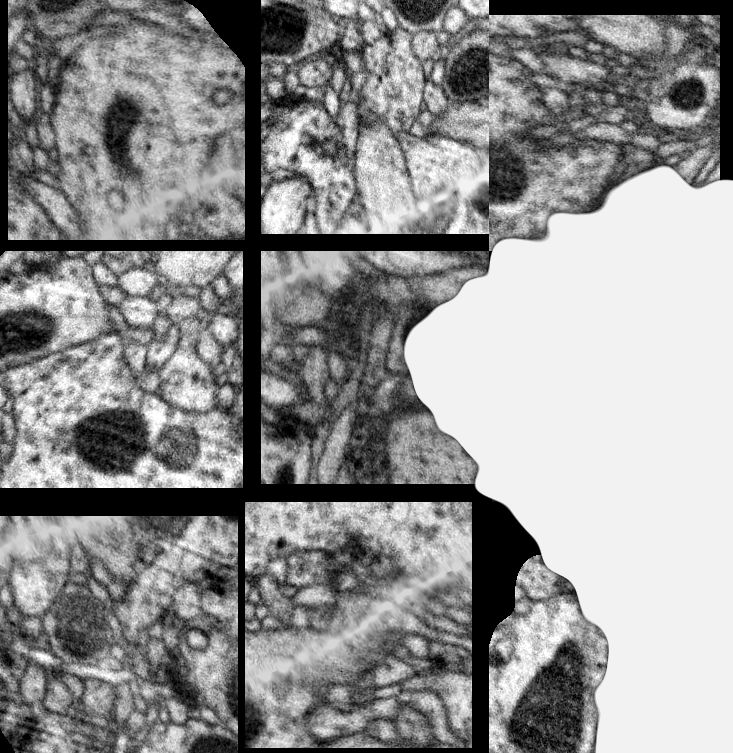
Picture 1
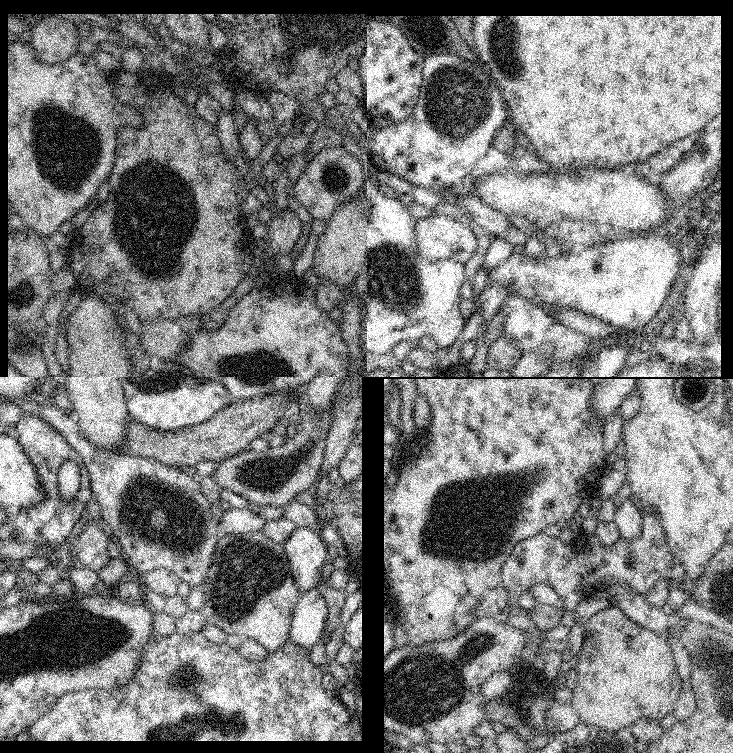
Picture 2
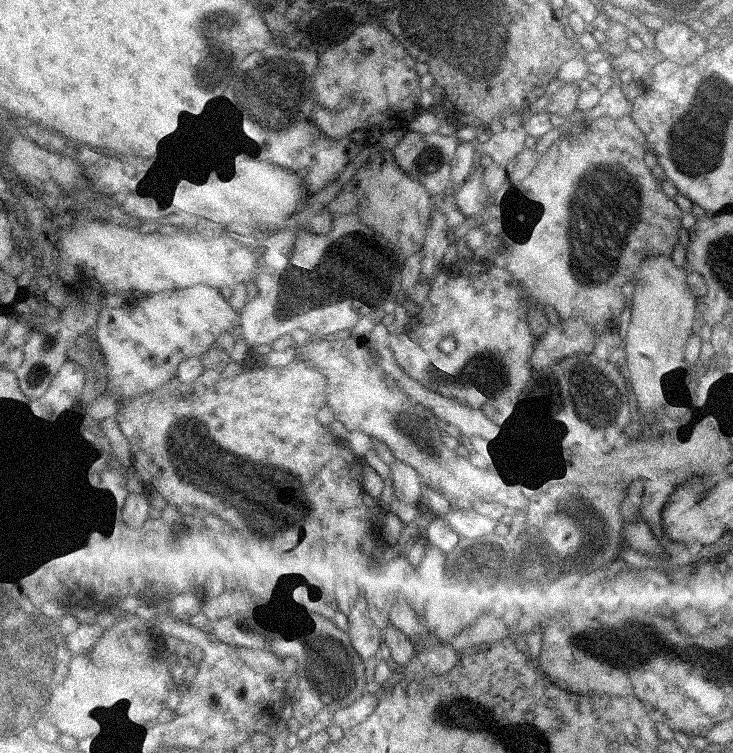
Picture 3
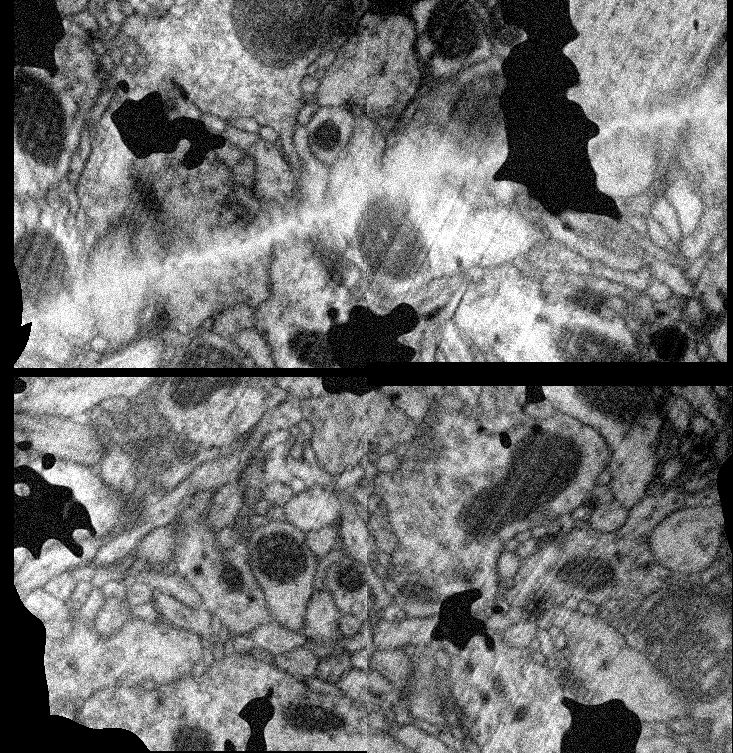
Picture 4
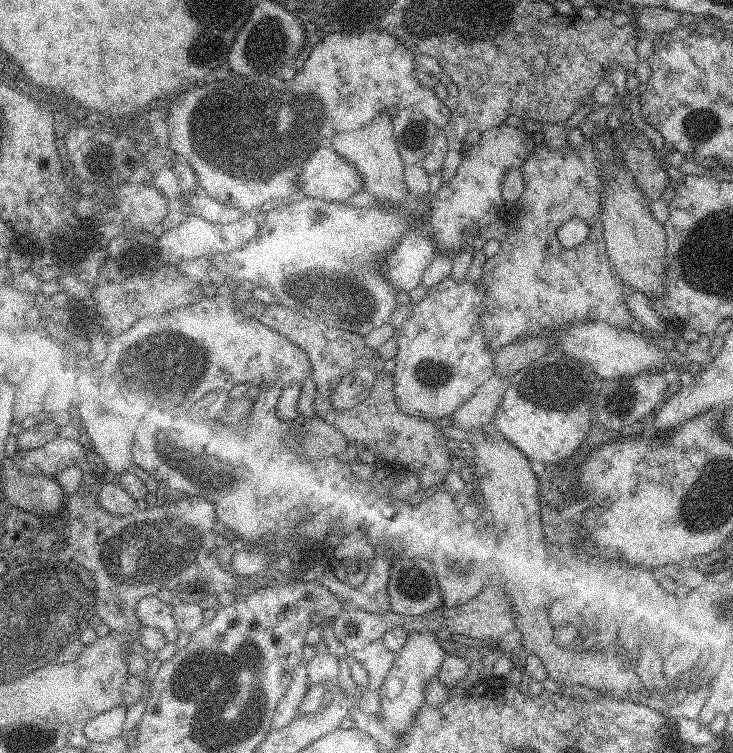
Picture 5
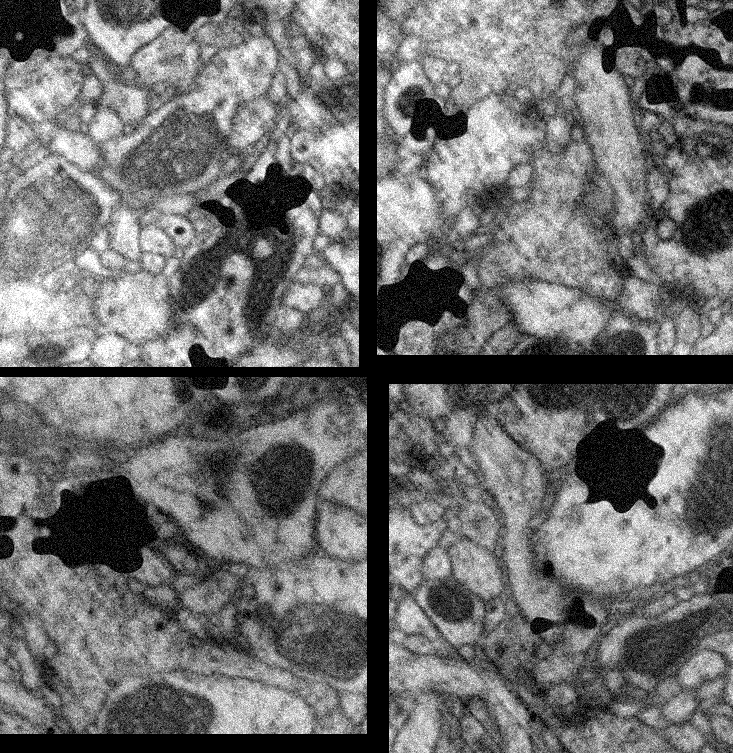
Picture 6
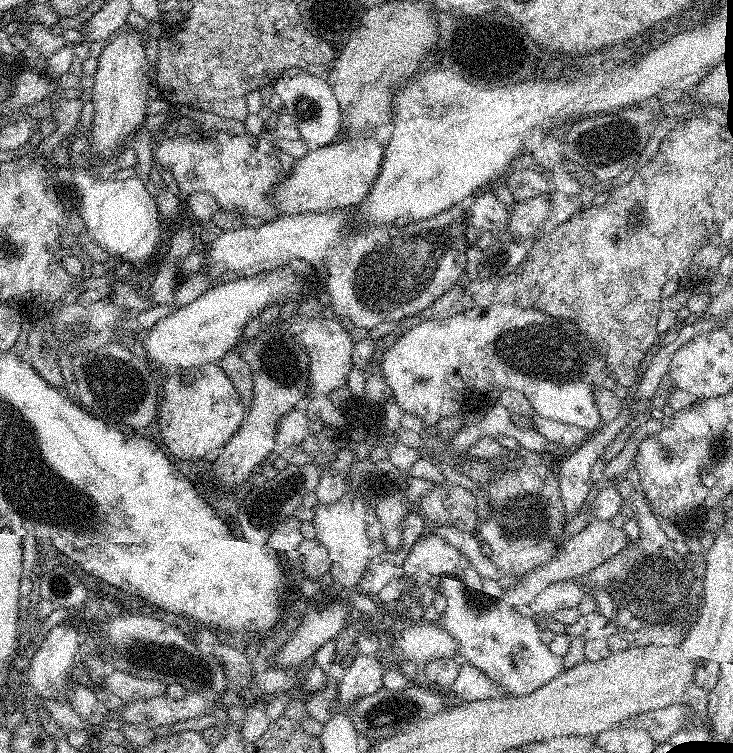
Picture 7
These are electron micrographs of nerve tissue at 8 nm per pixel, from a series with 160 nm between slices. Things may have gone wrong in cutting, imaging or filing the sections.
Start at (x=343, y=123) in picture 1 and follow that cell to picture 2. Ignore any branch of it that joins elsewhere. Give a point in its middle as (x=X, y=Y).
(x=90, y=550)

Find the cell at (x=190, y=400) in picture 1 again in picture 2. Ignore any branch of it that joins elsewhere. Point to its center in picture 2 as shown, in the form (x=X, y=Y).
(x=571, y=569)

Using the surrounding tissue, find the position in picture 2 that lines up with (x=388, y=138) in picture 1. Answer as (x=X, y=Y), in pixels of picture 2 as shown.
(x=133, y=466)

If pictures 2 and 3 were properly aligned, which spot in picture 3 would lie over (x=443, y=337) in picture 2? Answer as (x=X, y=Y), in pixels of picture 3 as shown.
(x=268, y=324)

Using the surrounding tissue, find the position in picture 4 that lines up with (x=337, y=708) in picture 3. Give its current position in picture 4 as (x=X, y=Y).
(x=416, y=723)

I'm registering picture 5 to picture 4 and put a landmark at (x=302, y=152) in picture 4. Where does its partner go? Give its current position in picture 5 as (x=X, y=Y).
(x=442, y=159)

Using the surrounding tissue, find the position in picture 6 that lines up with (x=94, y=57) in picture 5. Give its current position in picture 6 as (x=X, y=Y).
(x=84, y=410)

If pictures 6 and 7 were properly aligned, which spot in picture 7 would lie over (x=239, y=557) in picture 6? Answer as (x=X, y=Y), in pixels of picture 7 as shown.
(x=468, y=193)

